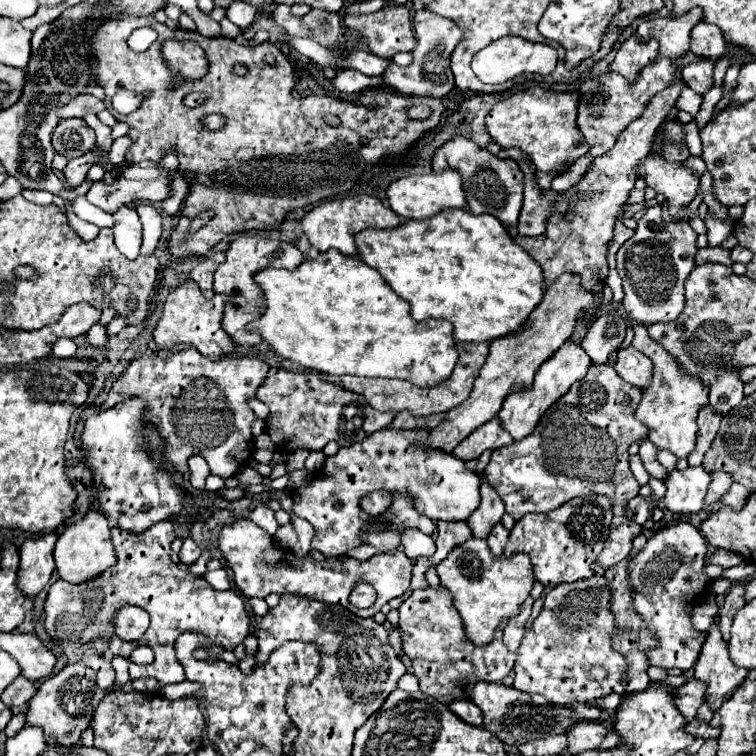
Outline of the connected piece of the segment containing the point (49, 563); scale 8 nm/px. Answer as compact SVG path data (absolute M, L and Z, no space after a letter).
M43 535L39 539L27 539L21 549L19 549L19 569L17 569L17 587L23 591L25 597L35 597L51 579L55 571L55 561L53 561L53 545L57 541L57 535Z

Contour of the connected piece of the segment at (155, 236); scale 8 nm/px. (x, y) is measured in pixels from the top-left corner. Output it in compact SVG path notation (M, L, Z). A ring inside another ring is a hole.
M137 203L137 213L143 223L143 245L141 255L153 255L161 235L161 215L149 203Z

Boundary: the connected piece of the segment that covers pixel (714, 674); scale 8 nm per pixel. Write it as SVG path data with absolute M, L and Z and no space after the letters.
M713 625L699 653L693 673L697 681L703 681L707 685L705 701L709 703L709 709L717 711L733 695L733 691L745 681L747 673L749 673L747 669L739 669L731 665L727 643L723 643L719 627Z

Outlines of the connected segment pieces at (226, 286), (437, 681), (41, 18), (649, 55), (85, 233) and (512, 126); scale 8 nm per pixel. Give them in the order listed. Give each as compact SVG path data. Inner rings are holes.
M239 235L229 251L227 251L227 261L223 265L219 265L219 269L215 271L215 285L213 291L215 293L223 293L227 297L231 297L231 301L225 307L225 317L223 317L223 329L227 331L227 335L243 347L251 347L251 345L259 345L263 339L259 335L253 335L247 331L247 323L259 319L265 311L265 295L263 289L255 283L255 273L267 269L267 267L275 267L275 269L287 269L293 271L295 267L299 267L303 263L303 255L297 247L293 247L291 243L283 243L277 239L265 239L265 237L257 237L257 235Z
M445 587L413 591L413 595L399 607L397 627L403 639L403 653L413 663L413 673L419 679L421 691L445 705L451 703L451 699L469 699L471 687L477 681L499 683L511 673L517 659L517 651L509 651L503 645L503 631L499 631L499 635L485 647L471 645L465 637L463 621L453 607L453 597Z
M57 5L57 7L39 7L39 11L33 17L23 19L23 23L25 23L25 27L29 27L29 31L35 31L43 23L53 23L55 19L59 19L59 15L63 15L61 5Z
M633 35L621 45L621 49L617 51L617 57L609 65L609 71L615 71L625 79L637 79L639 71L647 67L651 59L657 57L657 49L659 49L659 43L655 39L651 39L649 43L641 43L637 35Z
M67 201L67 219L69 219L69 225L77 231L77 235L83 239L83 241L93 241L95 237L97 237L97 233L99 233L99 227L97 225L91 225L91 223L87 223L87 221L81 221L79 217L75 217L75 213L71 211L71 207L69 207L69 201Z
M533 87L499 101L487 115L487 131L499 147L519 147L527 153L537 167L535 175L539 187L551 189L553 177L561 175L573 161L589 153L589 147L577 127L577 105L579 93L555 93Z

